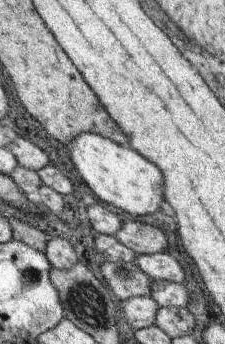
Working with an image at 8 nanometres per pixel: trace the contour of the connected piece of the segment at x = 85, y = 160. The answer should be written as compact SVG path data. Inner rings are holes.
M92 131L76 136L67 148L73 166L97 200L112 204L132 216L148 216L159 210L158 204L162 200L160 172L156 164L146 160L140 152Z

